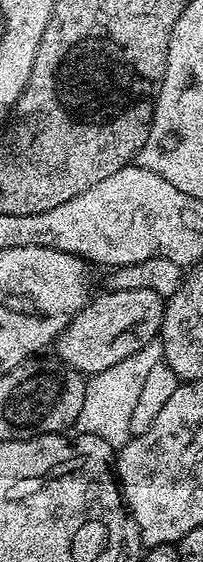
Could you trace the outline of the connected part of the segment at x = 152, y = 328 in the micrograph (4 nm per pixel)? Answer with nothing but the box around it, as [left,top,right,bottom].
[53,288,165,376]

